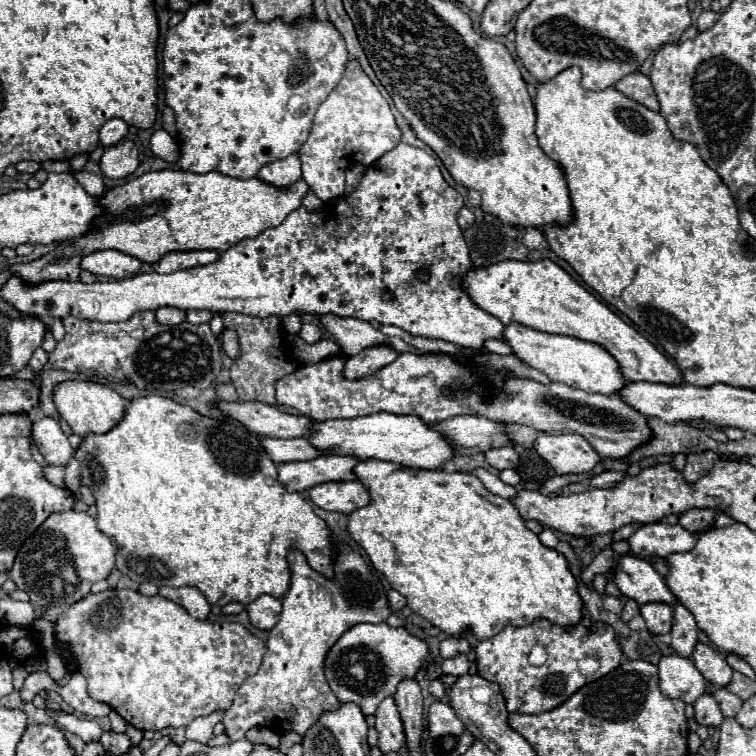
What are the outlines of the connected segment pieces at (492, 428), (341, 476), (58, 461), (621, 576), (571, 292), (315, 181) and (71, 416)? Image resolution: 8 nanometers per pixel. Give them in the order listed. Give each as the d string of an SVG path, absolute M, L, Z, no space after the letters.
M455 416L435 424L433 428L455 444L457 454L479 454L513 444L503 430L503 424L485 416Z
M317 456L313 460L305 462L285 462L277 464L277 480L289 490L289 492L305 492L307 488L331 480L353 480L353 466L359 462L359 458L353 456Z
M45 416L33 424L33 442L43 458L53 466L65 466L73 456L73 448L55 418Z
M623 556L615 562L613 582L621 590L623 596L635 600L639 606L649 602L665 602L675 604L677 598L667 588L663 576L651 566L651 562L635 556Z
M505 260L487 268L477 268L463 278L463 288L479 308L497 316L503 324L515 320L523 326L547 334L567 334L603 346L617 360L623 378L627 378L629 382L645 380L661 384L679 384L677 380L681 378L681 370L677 364L663 356L647 338L643 338L635 328L625 324L611 308L599 302L551 260Z
M349 60L341 82L319 106L311 134L299 150L303 180L319 200L335 200L345 192L345 170L351 164L369 166L379 160L379 156L395 148L399 140L401 132L395 124L387 100L361 70L359 62Z
M63 382L59 386L55 386L55 406L61 414L63 420L67 420L67 424L71 426L73 434L77 436L87 436L87 434L103 434L109 432L111 428L115 428L121 420L123 420L123 412L125 412L125 398L121 398L115 390L111 390L105 384L97 384L97 382Z

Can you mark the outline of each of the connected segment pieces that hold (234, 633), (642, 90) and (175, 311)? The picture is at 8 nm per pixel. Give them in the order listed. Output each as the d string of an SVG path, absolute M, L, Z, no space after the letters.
M105 590L105 592L99 592L99 594L89 594L85 596L81 602L69 606L55 622L55 640L59 644L67 644L67 650L63 654L63 664L65 668L73 662L75 664L75 670L79 674L85 676L87 684L89 684L89 696L97 702L103 702L103 704L109 704L113 710L119 712L119 716L139 728L139 730L163 730L167 726L187 726L191 724L195 718L199 716L209 716L211 712L215 710L227 710L233 702L233 696L237 692L237 688L243 684L245 678L253 676L257 670L259 670L259 664L261 664L261 658L263 658L263 648L265 648L265 642L261 642L259 638L255 638L253 634L249 634L241 624L235 624L235 622L223 622L223 624L217 624L217 622L209 622L209 620L195 620L187 614L185 608L181 608L179 604L163 598L163 596L143 596L135 590Z
M635 72L635 74L629 74L625 76L623 80L619 80L615 84L615 88L619 92L623 92L625 96L633 98L635 102L651 108L651 110L659 110L659 104L657 104L657 96L655 96L655 90L651 86L651 80L641 74L641 72Z
M159 308L157 320L161 324L167 324L167 326L177 326L177 324L185 322L185 312L179 308Z

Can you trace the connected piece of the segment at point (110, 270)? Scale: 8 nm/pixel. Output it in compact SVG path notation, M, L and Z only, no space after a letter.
M103 250L103 252L93 252L91 256L85 256L81 262L83 270L93 272L95 276L105 276L105 278L129 278L141 270L143 262L127 256L117 250Z

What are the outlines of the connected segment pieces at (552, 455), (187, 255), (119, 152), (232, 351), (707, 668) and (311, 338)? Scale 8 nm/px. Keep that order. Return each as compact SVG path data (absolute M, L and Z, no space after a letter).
M541 432L533 446L557 474L589 472L599 462L599 454L579 434Z
M203 250L203 252L171 252L159 264L153 264L153 268L157 272L161 272L161 274L169 274L169 272L177 272L177 270L187 270L187 268L211 264L211 262L217 260L217 256L219 254L215 250Z
M121 142L117 146L107 148L99 166L101 166L101 172L109 178L115 178L115 180L127 178L139 166L139 156L137 156L135 144L133 142Z
M225 330L223 332L223 338L221 338L221 344L223 344L223 350L229 358L239 358L239 340L237 340L237 332L235 330Z
M699 642L693 652L693 662L707 682L715 686L727 686L731 682L733 668L725 662L725 658L715 648Z
M303 324L299 336L301 336L307 344L313 344L313 342L317 342L317 340L321 338L321 330L319 330L315 324Z

